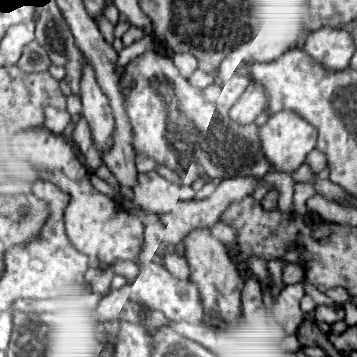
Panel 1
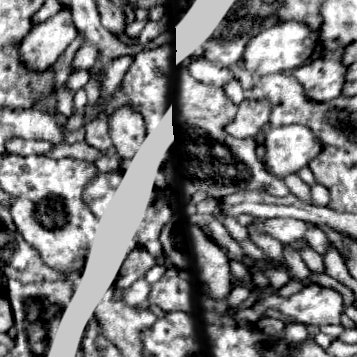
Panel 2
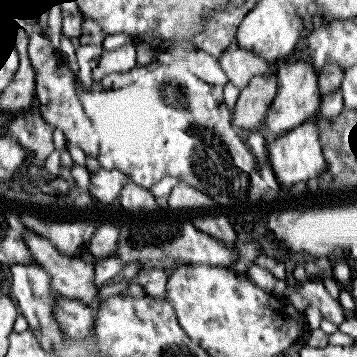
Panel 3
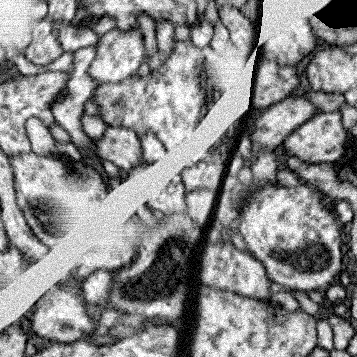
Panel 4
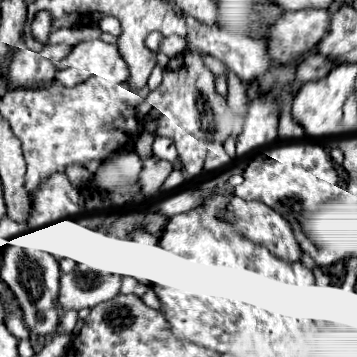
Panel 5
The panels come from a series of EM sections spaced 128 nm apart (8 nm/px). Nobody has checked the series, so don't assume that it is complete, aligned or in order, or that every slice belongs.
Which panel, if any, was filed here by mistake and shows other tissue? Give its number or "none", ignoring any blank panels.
none

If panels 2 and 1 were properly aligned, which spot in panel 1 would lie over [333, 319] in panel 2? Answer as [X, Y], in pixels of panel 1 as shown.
[328, 307]

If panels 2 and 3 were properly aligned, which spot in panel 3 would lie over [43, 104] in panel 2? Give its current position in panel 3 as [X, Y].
[43, 139]

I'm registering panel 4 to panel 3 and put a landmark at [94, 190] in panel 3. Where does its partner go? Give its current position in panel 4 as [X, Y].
[84, 147]

